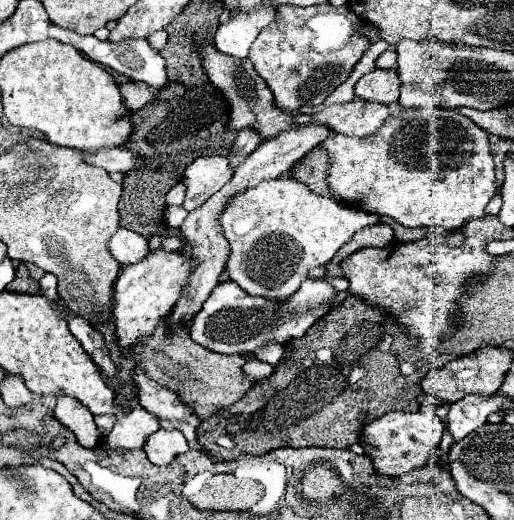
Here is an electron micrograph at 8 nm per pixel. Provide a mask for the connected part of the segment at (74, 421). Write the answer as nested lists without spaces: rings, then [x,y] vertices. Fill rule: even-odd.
[[[57,395],[55,399],[55,419],[77,437],[77,443],[81,443],[81,447],[97,447],[97,443],[101,441],[101,433],[93,423],[93,415],[89,415],[89,411],[85,411],[85,407],[81,407],[81,403],[77,403],[73,397]]]

